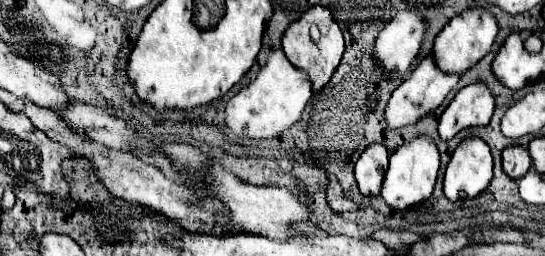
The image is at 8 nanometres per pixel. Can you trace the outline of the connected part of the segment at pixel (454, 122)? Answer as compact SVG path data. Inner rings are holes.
M482 83L468 85L456 93L456 97L450 101L450 105L444 109L440 123L438 123L438 135L442 141L450 141L456 133L460 133L466 127L482 127L490 121L490 115L494 113L494 97Z

